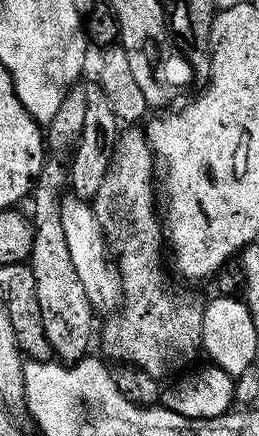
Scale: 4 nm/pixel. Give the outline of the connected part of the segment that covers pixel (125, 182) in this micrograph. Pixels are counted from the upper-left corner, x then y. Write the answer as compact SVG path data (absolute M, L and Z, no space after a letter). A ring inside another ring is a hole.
M133 128L130 134L122 133L118 137L116 146L113 149L113 157L110 160L109 167L107 168L106 178L103 180L103 184L99 187L99 192L95 193L91 205L95 216L99 220L99 224L103 232L105 233L105 240L109 244L112 257L115 259L115 265L117 267L117 274L121 277L121 305L119 309L108 315L104 319L105 327L100 327L99 338L102 338L101 346L110 354L113 358L118 358L116 361L121 364L132 364L137 367L138 370L145 370L153 378L158 380L164 379L164 374L176 375L178 372L184 371L189 361L192 360L196 354L202 353L201 333L203 332L203 302L202 299L197 298L184 298L181 294L172 294L171 291L165 287L165 274L161 271L161 246L163 250L163 222L159 217L159 194L153 191L153 166L155 170L155 159L153 157L153 149L149 147L149 141L146 140L144 133L140 129Z

